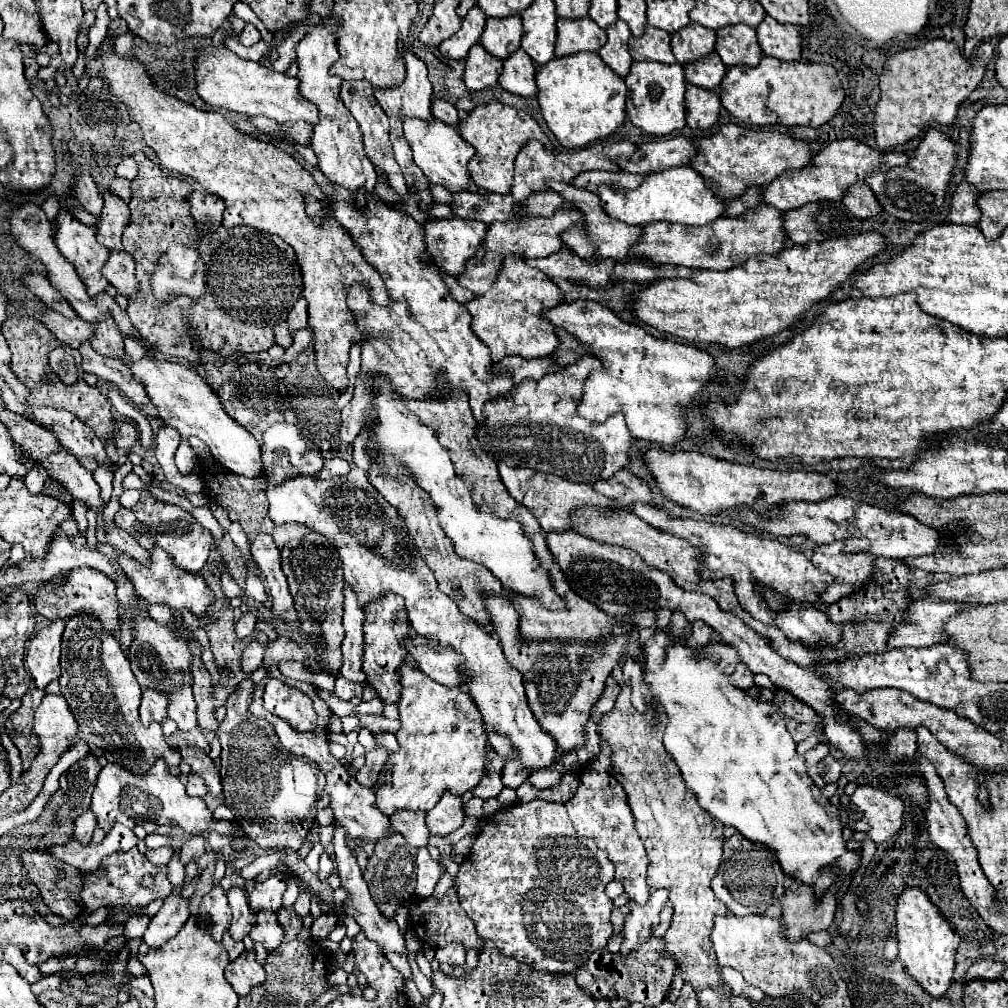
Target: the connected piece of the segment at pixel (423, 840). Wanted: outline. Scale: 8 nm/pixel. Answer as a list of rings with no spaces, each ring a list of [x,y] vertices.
[[[396,811],[394,815],[390,815],[390,823],[394,827],[394,831],[402,833],[404,839],[420,849],[428,845],[428,835],[430,831],[426,831],[426,821],[424,821],[426,813],[422,811]]]

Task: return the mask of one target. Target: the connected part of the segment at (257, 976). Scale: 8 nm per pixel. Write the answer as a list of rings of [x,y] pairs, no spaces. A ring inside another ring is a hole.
[[[244,951],[228,963],[226,979],[238,995],[248,995],[258,983],[264,983],[264,967],[256,961],[256,951]]]

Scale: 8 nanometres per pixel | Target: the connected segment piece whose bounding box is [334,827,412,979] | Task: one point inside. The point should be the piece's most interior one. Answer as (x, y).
(359, 904)

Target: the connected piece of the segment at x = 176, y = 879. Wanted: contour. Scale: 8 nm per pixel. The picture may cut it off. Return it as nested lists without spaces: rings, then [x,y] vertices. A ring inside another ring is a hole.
[[[174,851],[170,863],[168,863],[168,881],[172,887],[184,887],[184,863],[180,861],[180,851]]]

